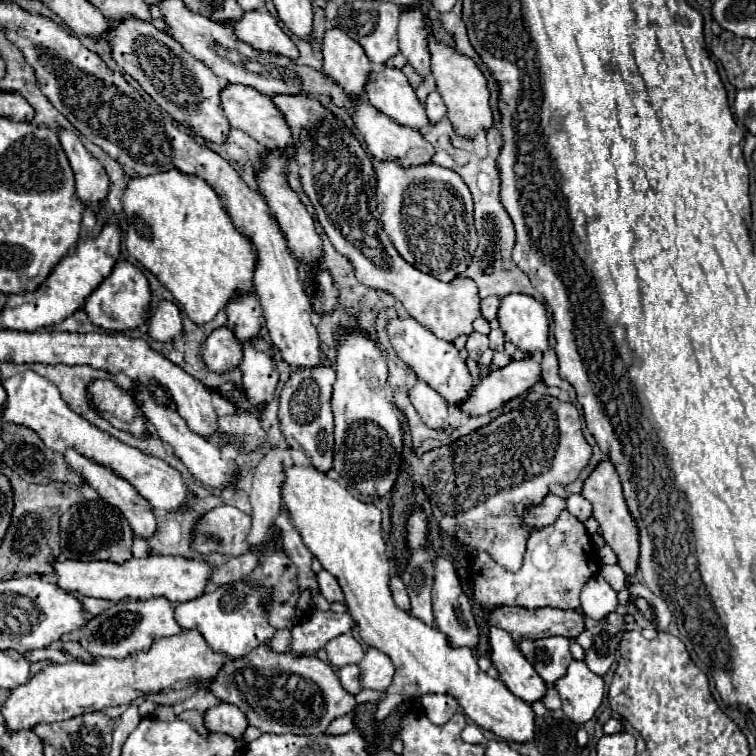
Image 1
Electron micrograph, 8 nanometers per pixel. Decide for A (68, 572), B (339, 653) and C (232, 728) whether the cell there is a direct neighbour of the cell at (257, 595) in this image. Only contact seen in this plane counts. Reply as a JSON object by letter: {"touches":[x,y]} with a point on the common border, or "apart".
{"A":{"touches":[193,598]},"B":"apart","C":"apart"}

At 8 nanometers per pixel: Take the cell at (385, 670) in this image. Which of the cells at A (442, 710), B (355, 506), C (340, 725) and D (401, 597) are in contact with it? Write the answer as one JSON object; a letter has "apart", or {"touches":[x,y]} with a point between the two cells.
{"A":"apart","B":{"touches":[391,662]},"C":"apart","D":"apart"}

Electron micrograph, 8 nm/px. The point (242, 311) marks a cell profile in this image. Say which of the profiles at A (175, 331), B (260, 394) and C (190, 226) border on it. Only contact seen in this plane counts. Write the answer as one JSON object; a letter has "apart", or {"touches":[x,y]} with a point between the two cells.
{"A":"apart","B":{"touches":[251,339]},"C":{"touches":[235,298]}}

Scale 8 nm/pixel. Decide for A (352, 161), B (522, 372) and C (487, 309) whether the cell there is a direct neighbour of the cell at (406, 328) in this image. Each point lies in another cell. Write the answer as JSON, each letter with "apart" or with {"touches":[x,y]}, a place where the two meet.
{"A":{"touches":[429,330]},"B":{"touches":[470,396]},"C":"apart"}

